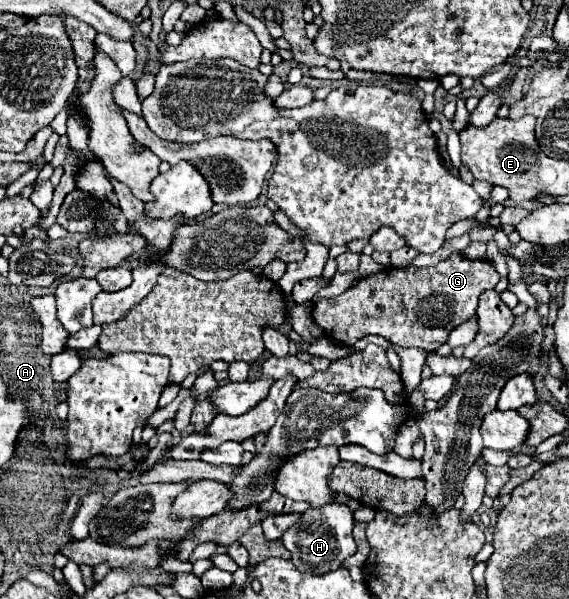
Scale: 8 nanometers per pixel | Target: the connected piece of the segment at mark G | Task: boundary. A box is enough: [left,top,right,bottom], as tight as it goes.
[313,254,499,352]

